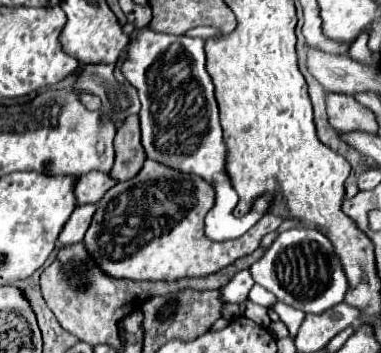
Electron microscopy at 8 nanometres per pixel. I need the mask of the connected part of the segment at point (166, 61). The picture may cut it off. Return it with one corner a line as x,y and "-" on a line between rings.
150,24
144,28
134,28
120,70
124,78
138,90
142,102
140,128
146,158
168,168
176,168
184,174
196,174
212,184
216,192
216,204
206,214
206,236
210,240
222,242
240,238
244,232
248,232
264,216
270,200
266,200
266,196
260,198
252,206
252,212
248,212
248,220
238,220
232,214
238,194
234,192
224,170
226,148
222,142
218,106
214,100
214,82
206,70
204,40
162,34
152,30

